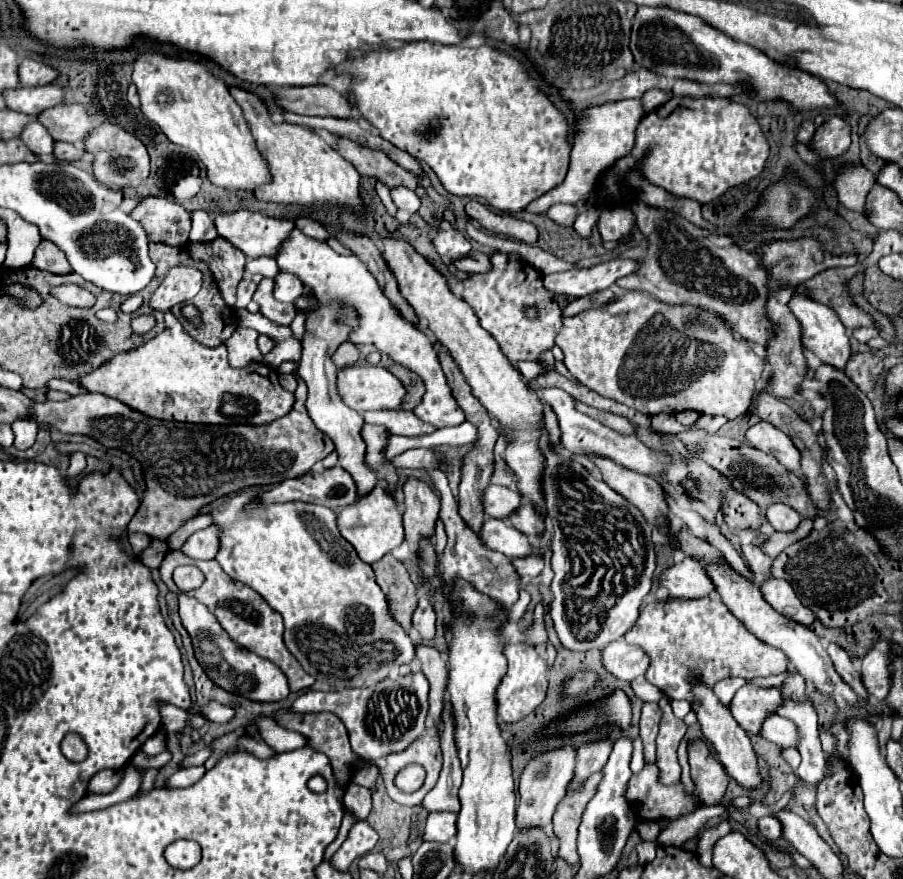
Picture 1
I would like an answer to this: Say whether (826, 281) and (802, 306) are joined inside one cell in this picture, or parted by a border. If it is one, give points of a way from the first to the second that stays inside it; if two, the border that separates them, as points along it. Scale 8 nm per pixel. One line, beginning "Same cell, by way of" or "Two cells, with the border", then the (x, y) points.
Two cells, with the border (794, 294), (808, 296), (808, 299), (823, 303), (830, 307), (830, 309), (833, 309), (844, 324), (844, 327), (846, 327), (847, 332), (850, 333)

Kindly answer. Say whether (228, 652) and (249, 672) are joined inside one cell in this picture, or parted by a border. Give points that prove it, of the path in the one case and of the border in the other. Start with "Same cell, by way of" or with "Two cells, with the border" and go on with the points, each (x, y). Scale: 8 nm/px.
Same cell, by way of (238, 666)

